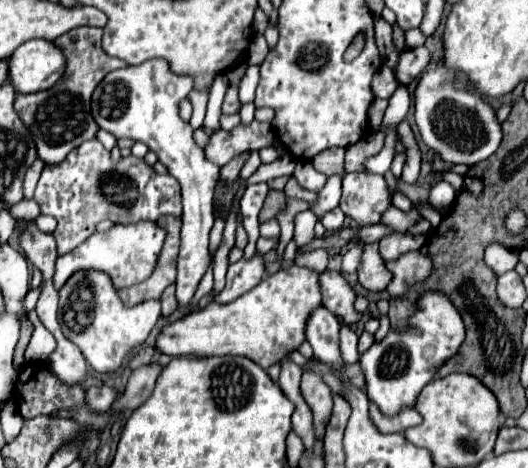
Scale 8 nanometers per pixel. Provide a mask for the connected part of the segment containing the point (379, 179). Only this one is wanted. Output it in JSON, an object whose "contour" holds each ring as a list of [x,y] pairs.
{"contour":[[[349,172],[343,178],[343,196],[341,196],[341,210],[345,216],[357,222],[357,226],[371,226],[379,224],[383,212],[391,206],[391,192],[381,174],[365,174],[365,172]]]}

